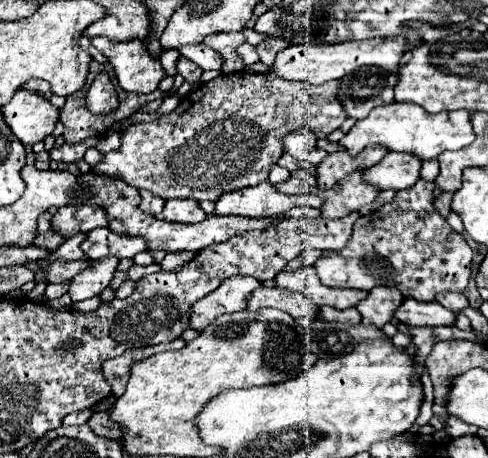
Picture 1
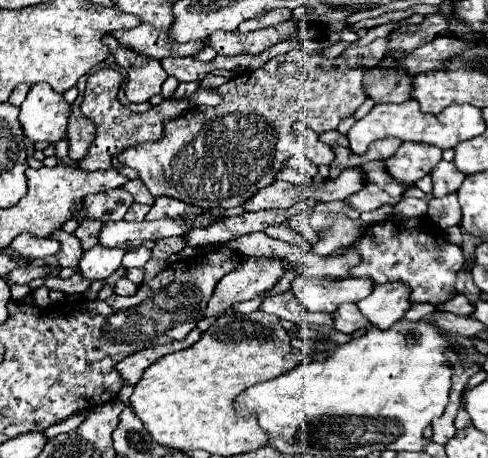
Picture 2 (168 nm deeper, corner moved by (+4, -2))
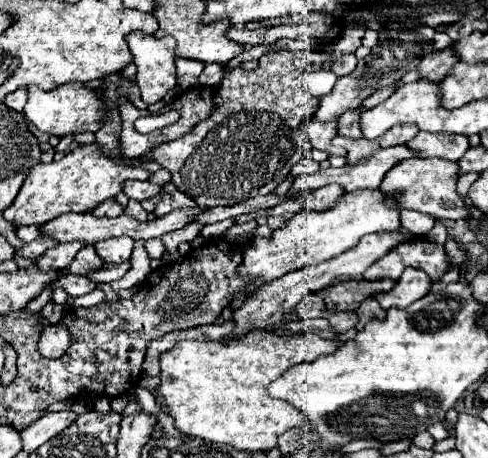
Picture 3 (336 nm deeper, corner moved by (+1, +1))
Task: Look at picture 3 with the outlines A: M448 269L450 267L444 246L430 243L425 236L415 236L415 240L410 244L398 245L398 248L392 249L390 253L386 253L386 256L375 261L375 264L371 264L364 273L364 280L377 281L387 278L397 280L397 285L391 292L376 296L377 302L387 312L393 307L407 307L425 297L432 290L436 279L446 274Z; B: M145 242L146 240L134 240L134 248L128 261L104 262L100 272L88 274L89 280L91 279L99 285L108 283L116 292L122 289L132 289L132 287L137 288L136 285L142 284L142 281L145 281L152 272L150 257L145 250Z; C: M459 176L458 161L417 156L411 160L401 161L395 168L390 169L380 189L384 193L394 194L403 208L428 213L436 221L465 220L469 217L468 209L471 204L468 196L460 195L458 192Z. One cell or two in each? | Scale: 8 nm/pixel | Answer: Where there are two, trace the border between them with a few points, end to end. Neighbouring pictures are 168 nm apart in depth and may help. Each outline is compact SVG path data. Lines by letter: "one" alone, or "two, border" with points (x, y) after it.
A: two, border (397, 280), (408, 267), (416, 267), (424, 271), (433, 282)
B: two, border (130, 258), (130, 267), (120, 278), (109, 283)
C: one

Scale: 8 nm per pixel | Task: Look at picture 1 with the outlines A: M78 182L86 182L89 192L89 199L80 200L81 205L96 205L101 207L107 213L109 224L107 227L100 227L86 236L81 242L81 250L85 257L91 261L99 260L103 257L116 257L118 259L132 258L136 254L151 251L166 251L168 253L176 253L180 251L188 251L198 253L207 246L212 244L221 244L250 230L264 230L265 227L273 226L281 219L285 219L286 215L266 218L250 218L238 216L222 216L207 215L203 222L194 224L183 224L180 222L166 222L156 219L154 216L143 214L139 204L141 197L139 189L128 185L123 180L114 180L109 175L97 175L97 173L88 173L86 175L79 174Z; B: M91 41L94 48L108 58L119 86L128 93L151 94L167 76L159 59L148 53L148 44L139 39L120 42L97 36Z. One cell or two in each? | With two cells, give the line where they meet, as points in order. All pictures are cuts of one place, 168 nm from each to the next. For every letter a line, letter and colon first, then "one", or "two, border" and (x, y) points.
A: two, border (106, 227), (116, 233), (142, 237), (148, 249)
B: one

